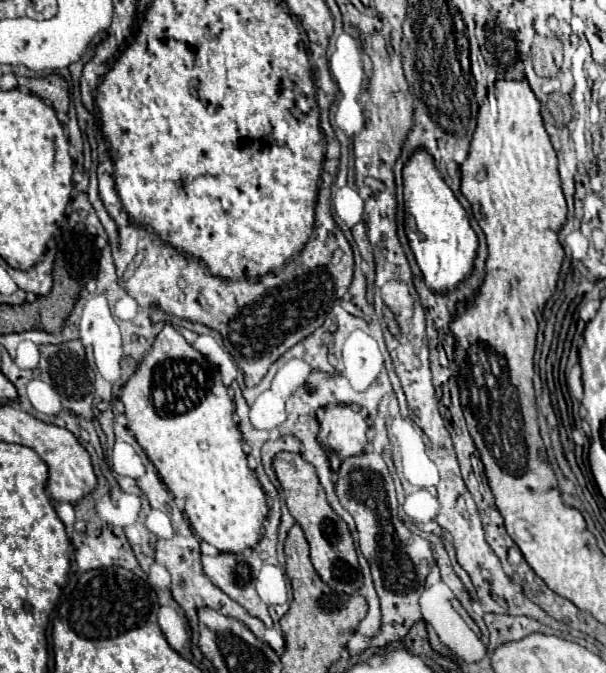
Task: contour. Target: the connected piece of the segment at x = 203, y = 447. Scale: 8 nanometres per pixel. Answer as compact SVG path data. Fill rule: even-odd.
M165 324L151 350L139 362L135 374L123 386L119 400L125 406L129 430L135 434L139 446L145 450L171 494L185 502L183 512L189 518L193 532L203 542L213 544L219 552L237 554L245 548L253 548L261 538L261 526L269 510L255 472L247 468L241 432L233 422L235 406L221 382L217 366L189 346L171 324Z

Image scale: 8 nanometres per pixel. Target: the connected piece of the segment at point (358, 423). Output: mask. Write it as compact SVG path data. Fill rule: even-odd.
M333 406L327 408L325 420L321 422L321 430L317 442L325 448L335 450L341 460L349 456L357 456L367 446L367 424L363 416L349 406Z

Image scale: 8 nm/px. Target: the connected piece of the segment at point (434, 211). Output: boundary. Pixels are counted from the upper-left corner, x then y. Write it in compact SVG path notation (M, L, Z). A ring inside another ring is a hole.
M417 148L403 166L403 194L407 214L415 220L415 228L407 232L407 238L427 286L435 292L453 290L473 268L477 236L469 226L467 212L445 184L441 172L437 172L433 156L425 148Z

